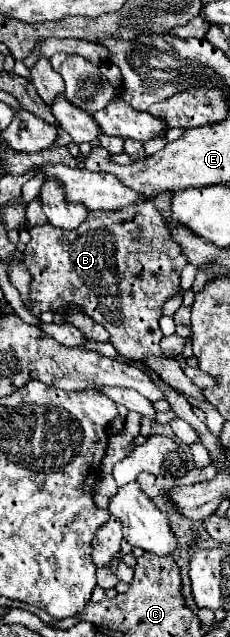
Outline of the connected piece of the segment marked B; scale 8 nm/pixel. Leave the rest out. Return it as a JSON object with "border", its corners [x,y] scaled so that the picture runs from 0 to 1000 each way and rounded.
{"border":[[[626,316],[609,322],[539,325],[513,331],[391,334],[365,353],[304,363],[243,359],[226,350],[148,353],[122,363],[139,375],[104,394],[104,416],[122,416],[122,429],[139,429],[139,447],[130,466],[122,473],[104,473],[113,485],[130,485],[148,495],[174,495],[191,488],[252,488],[296,479],[365,485],[365,491],[383,491],[478,523],[487,542],[530,557],[626,567],[661,582],[704,592],[704,598],[722,598],[757,611],[783,611],[852,626],[887,626],[878,614],[800,589],[774,567],[696,554],[696,535],[713,529],[687,513],[687,501],[704,498],[696,485],[730,466],[783,457],[783,429],[817,407],[783,394],[783,388],[739,378],[730,359],[661,319],[643,322],[643,316]]]}

